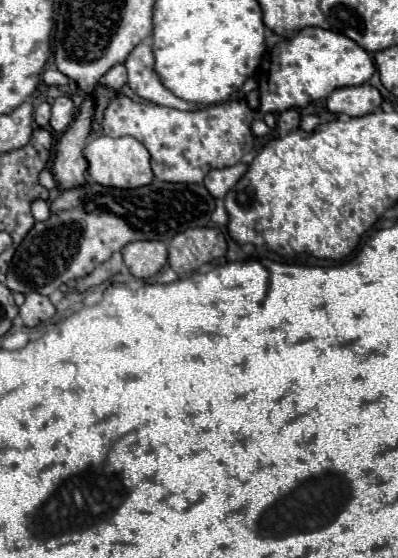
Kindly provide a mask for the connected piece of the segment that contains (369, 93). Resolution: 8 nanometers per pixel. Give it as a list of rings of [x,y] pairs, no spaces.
[[[370,84],[338,88],[328,98],[328,110],[348,116],[364,116],[376,112],[382,104],[380,92]]]

